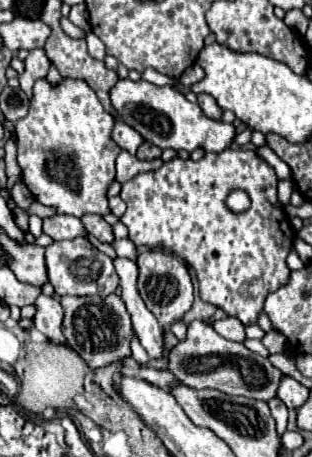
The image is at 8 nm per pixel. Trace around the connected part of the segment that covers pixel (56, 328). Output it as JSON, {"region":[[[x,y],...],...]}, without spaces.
{"region":[[[41,294],[35,300],[35,306],[37,306],[37,314],[33,318],[35,328],[39,332],[43,332],[53,344],[65,344],[65,336],[63,336],[63,330],[61,330],[63,308],[61,308],[59,300]]]}

